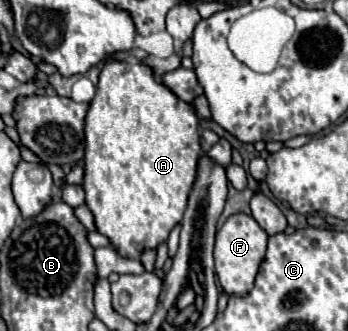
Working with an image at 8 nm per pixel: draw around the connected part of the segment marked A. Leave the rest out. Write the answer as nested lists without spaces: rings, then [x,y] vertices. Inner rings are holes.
[[[124,61],[104,65],[86,115],[86,175],[82,187],[98,231],[110,239],[118,255],[136,259],[146,247],[158,247],[158,243],[168,239],[168,233],[186,211],[188,195],[198,175],[198,157],[202,155],[200,141],[194,105],[178,99],[154,75],[152,67]]]

